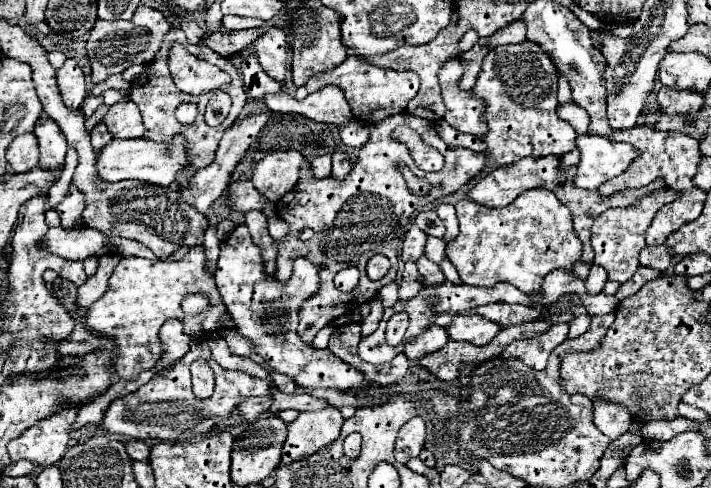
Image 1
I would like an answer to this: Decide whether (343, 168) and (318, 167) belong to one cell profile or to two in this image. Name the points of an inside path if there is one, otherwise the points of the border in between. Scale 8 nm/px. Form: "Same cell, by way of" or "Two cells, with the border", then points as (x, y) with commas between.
Two cells, with the border (331, 176), (333, 152)

